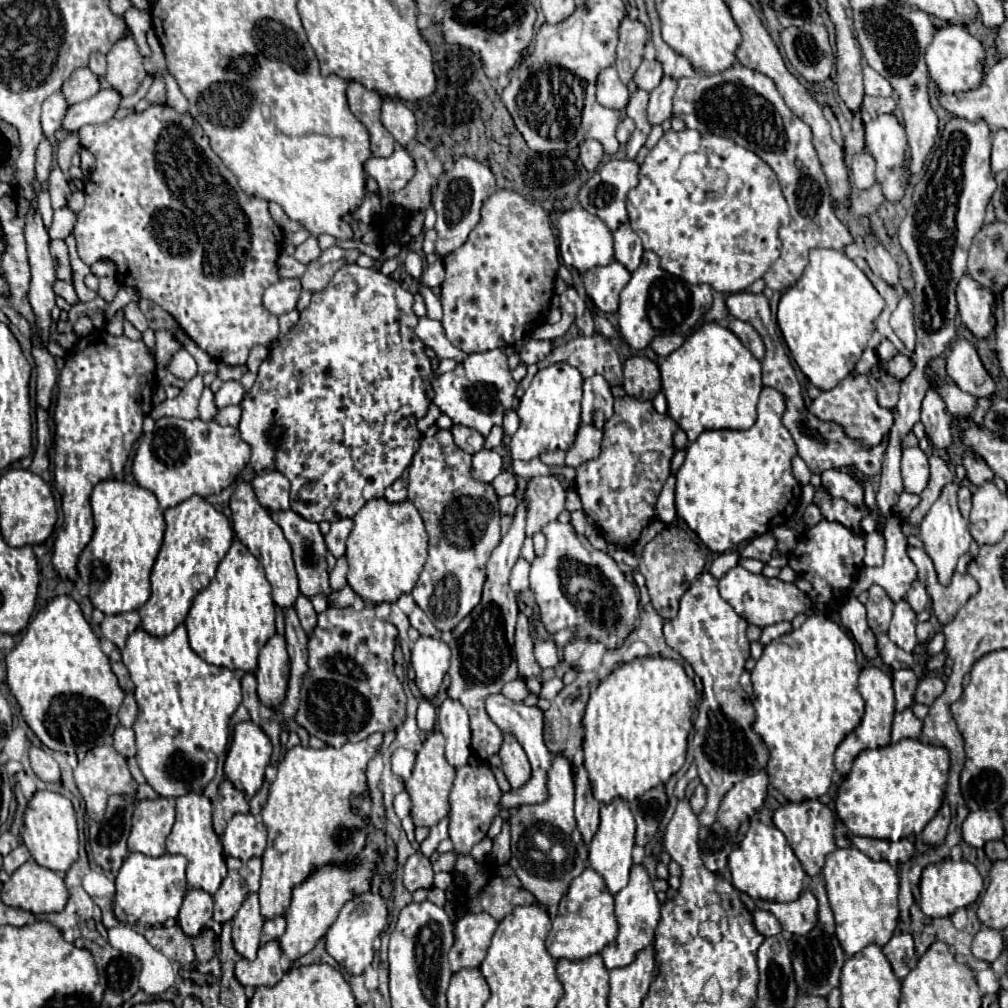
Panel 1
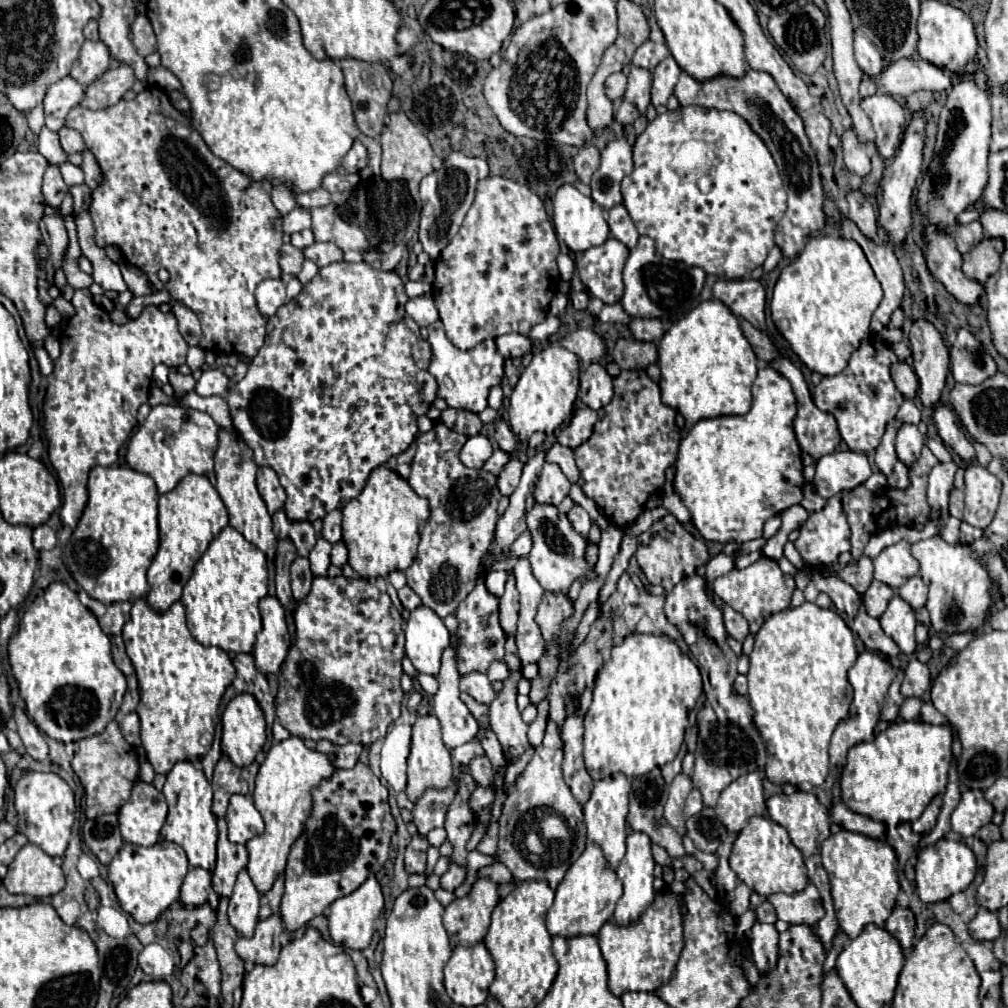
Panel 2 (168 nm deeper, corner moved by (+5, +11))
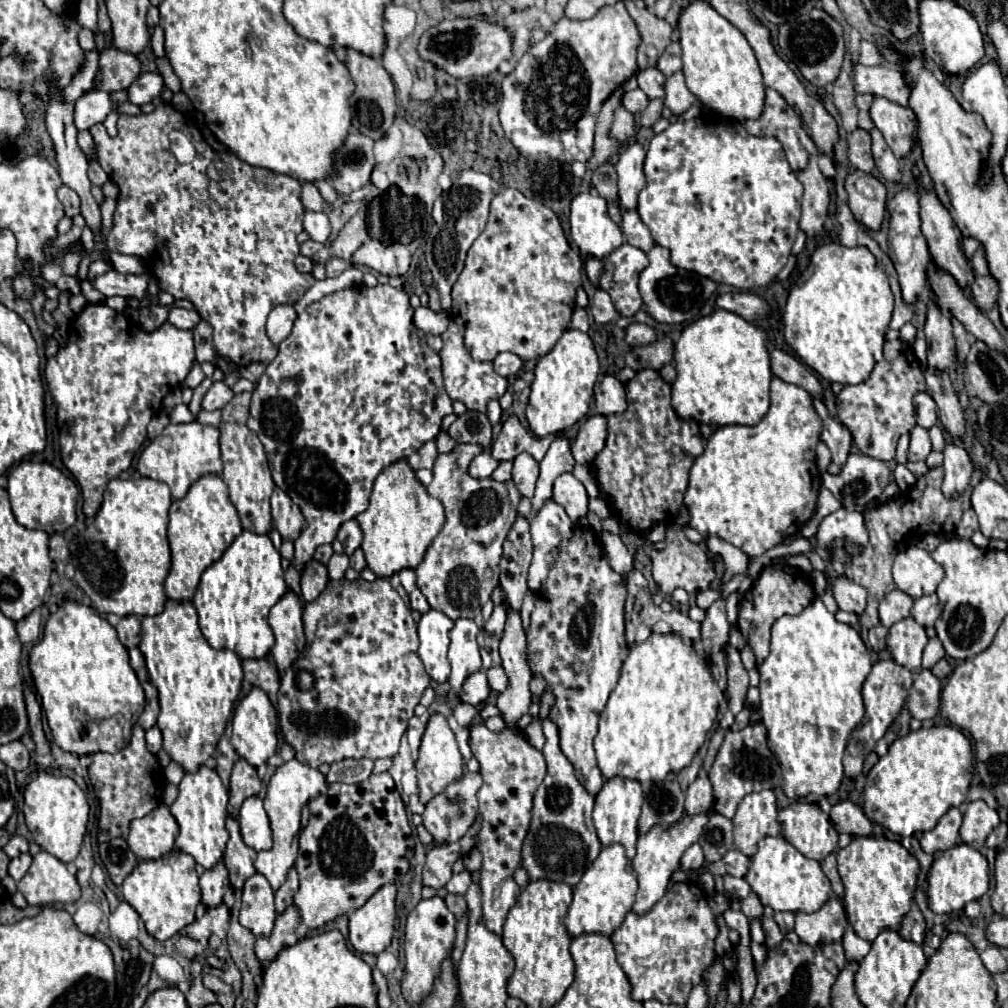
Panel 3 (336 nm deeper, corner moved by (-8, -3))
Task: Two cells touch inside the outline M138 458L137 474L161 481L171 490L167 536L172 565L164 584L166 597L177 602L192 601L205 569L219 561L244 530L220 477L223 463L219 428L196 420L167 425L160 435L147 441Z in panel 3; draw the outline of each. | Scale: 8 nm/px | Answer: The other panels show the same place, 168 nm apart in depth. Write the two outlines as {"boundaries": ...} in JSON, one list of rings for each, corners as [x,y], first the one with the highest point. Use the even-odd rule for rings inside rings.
{"boundaries":[[[[196,420],[167,425],[160,435],[147,441],[138,458],[136,473],[165,483],[171,490],[172,500],[183,499],[197,479],[223,474],[219,428]]],[[[218,475],[197,479],[183,499],[172,500],[168,515],[167,536],[172,565],[164,584],[166,597],[177,602],[192,601],[205,569],[219,561],[244,529],[230,501],[228,487]]]]}

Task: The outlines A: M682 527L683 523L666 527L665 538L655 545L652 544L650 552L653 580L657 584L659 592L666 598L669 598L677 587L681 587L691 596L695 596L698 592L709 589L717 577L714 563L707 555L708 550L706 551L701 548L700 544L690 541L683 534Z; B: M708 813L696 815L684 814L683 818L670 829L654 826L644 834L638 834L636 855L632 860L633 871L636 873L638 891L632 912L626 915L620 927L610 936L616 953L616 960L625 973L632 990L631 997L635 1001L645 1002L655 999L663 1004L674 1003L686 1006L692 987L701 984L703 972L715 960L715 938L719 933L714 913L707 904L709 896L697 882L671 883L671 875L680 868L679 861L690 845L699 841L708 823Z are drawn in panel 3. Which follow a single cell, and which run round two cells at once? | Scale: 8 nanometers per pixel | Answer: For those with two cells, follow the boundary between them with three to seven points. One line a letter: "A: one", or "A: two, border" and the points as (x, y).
A: one
B: two, border (671, 883), (664, 895), (645, 914), (639, 915), (631, 912)

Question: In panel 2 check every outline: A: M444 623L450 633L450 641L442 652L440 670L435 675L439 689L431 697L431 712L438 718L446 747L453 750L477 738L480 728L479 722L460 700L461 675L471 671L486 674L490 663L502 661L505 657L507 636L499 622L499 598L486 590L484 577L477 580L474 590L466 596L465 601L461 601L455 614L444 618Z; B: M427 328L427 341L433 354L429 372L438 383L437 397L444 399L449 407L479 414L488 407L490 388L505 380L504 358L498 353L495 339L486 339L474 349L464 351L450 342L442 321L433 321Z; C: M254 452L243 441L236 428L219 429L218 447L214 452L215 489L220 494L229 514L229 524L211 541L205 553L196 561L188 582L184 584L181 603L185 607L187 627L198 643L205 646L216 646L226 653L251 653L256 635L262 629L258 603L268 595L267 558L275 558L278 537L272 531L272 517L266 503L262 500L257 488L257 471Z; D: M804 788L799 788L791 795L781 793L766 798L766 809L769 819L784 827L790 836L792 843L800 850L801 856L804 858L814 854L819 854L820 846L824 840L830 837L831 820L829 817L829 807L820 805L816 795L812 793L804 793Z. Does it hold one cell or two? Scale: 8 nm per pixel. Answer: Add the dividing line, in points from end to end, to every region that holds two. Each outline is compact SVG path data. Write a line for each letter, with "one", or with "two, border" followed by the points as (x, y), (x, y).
A: two, border (455, 614), (458, 623), (456, 634), (460, 638), (456, 663), (461, 674)
B: one
C: two, border (228, 524), (255, 544), (267, 557)
D: one

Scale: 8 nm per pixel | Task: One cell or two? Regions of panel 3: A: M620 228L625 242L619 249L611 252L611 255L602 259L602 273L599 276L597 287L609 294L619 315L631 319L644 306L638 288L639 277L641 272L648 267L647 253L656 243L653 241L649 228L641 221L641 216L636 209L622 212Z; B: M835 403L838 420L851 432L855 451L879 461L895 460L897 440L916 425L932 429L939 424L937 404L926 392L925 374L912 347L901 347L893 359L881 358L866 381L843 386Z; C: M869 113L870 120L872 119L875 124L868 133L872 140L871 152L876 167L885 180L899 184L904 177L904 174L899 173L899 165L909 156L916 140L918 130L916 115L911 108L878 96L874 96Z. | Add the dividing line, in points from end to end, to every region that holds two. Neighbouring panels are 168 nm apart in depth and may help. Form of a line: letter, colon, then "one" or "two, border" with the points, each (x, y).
A: two, border (625, 242), (640, 248), (646, 254)
B: two, border (925, 391), (920, 390), (912, 398), (916, 424)
C: two, border (874, 127), (881, 133), (890, 150), (901, 161)

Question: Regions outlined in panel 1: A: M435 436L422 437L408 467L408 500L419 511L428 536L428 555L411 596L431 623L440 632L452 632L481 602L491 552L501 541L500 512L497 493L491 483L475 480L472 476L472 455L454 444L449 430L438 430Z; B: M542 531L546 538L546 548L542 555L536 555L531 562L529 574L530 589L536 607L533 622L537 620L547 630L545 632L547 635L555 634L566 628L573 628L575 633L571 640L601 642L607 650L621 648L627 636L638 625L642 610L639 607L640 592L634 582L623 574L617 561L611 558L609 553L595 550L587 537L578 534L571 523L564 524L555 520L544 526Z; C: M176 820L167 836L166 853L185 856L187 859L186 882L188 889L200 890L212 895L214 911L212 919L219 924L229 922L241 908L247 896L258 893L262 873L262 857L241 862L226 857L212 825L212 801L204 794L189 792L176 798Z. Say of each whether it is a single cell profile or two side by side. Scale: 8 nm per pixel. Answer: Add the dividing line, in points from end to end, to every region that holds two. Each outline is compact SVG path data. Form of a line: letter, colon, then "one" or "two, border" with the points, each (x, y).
A: one
B: one
C: two, border (226, 857), (227, 873), (214, 892), (214, 895)

